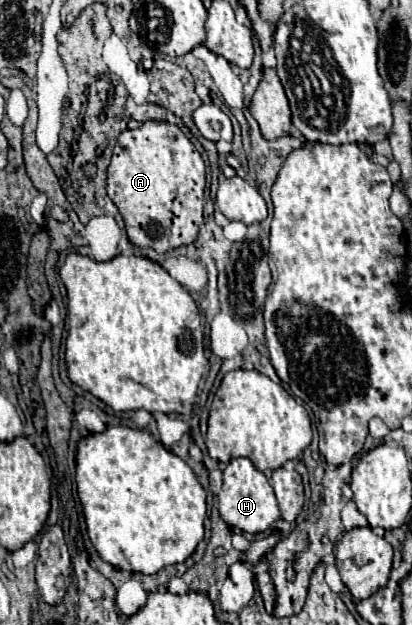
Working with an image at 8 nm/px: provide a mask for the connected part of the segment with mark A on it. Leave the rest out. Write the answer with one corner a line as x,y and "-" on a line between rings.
146,120
134,130
124,130
114,146
114,154
108,166
108,196
118,206
128,240
136,246
154,248
156,252
170,252
178,246
192,244
204,222
204,160
196,146
184,136
184,132
162,120

